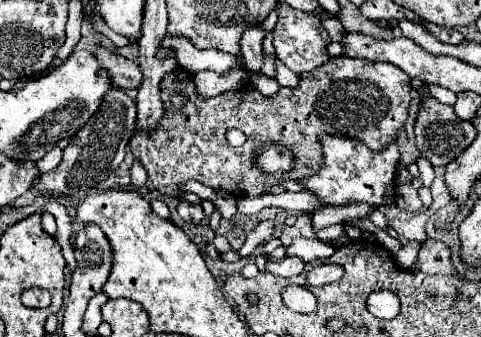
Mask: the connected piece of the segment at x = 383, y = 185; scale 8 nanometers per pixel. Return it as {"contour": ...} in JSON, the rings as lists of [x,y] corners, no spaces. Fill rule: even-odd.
{"contour":[[[323,135],[321,151],[323,151],[323,163],[319,171],[315,175],[309,175],[309,179],[299,181],[303,191],[313,193],[323,205],[347,205],[357,201],[365,201],[375,207],[393,205],[391,201],[385,199],[385,195],[387,195],[387,187],[395,183],[395,173],[399,165],[397,141],[391,141],[381,151],[371,151],[357,139]]]}

